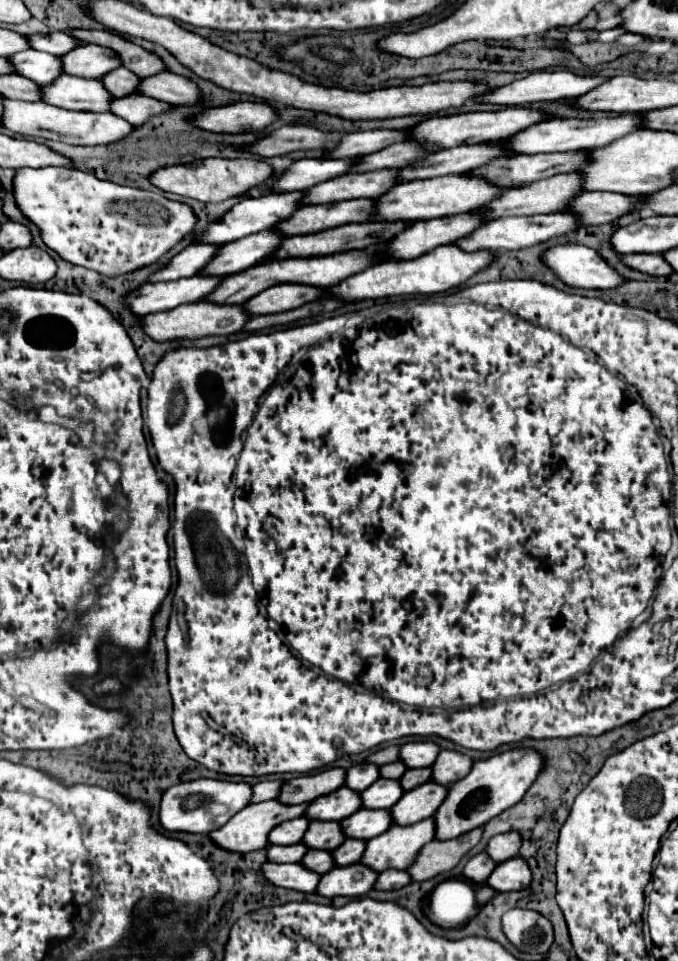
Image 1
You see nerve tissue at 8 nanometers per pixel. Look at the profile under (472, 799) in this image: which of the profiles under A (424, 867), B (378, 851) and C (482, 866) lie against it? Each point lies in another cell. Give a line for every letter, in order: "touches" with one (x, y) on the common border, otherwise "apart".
A: touches (458, 836)
B: touches (434, 827)
C: apart

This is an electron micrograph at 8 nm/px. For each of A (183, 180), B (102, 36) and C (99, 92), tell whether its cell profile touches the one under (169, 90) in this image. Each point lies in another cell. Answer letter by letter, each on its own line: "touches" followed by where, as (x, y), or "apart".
A: apart
B: touches (152, 74)
C: apart

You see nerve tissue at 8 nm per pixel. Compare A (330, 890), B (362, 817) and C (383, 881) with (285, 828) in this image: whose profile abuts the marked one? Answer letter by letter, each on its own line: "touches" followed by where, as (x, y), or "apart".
A: apart
B: apart
C: apart

